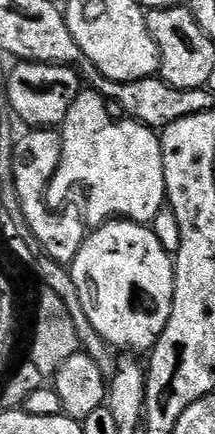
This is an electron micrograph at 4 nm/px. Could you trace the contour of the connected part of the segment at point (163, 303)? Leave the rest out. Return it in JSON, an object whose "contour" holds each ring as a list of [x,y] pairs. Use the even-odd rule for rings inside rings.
{"contour":[[[113,219],[107,221],[105,225],[93,228],[91,232],[85,236],[78,255],[72,260],[70,272],[74,279],[74,287],[78,287],[78,299],[82,299],[82,311],[86,313],[86,319],[90,321],[90,327],[98,333],[105,344],[113,350],[124,349],[120,351],[131,351],[136,355],[140,355],[143,349],[144,352],[150,351],[156,346],[158,339],[162,335],[162,331],[166,331],[166,323],[170,319],[170,311],[174,303],[174,275],[176,274],[176,266],[174,264],[173,254],[166,252],[162,247],[162,243],[158,243],[158,235],[154,235],[154,231],[147,224],[138,221]]]}

